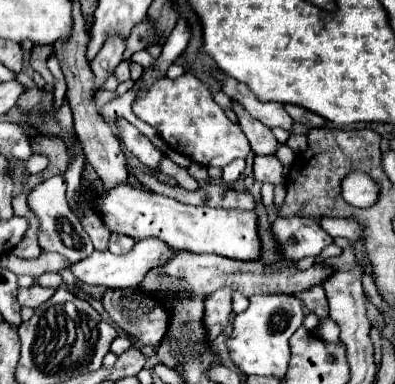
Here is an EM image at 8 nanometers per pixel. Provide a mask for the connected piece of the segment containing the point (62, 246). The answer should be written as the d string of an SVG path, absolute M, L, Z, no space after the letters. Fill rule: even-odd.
M51 177L45 183L37 185L35 191L31 191L29 207L31 207L31 211L37 215L37 219L41 223L41 229L39 229L39 247L43 251L55 251L55 253L67 257L71 263L77 263L77 261L85 259L87 255L91 255L95 249L93 249L93 243L91 243L89 235L81 227L79 217L67 205L65 189L67 189L65 177Z

